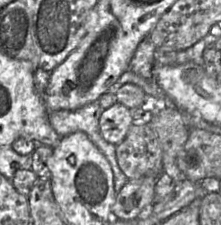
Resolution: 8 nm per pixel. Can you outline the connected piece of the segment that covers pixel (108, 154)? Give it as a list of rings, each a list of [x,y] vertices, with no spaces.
[[[97,101],[76,110],[57,110],[49,113],[49,121],[55,132],[65,137],[75,132],[84,132],[109,162],[114,178],[114,191],[120,192],[129,181],[120,169],[116,158],[116,146],[104,140],[100,133],[99,119],[102,109]]]

